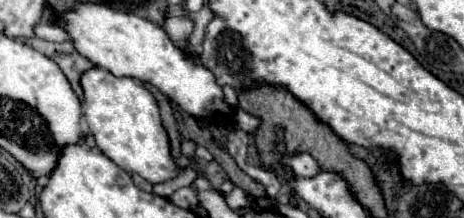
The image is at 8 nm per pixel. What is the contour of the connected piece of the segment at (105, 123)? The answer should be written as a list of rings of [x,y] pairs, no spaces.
[[[91,67],[81,75],[83,87],[83,117],[89,133],[95,137],[97,147],[115,161],[123,171],[137,173],[149,183],[163,183],[179,173],[171,159],[167,131],[159,119],[159,107],[155,97],[131,77],[115,77],[107,69]]]

